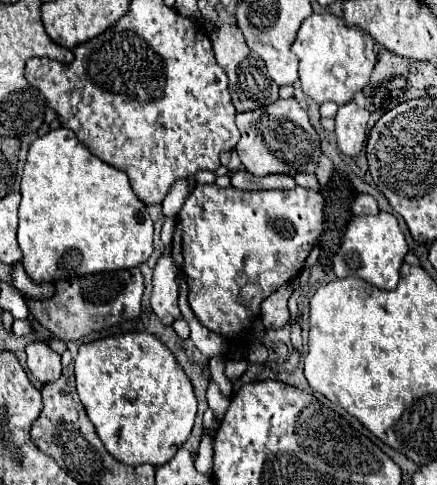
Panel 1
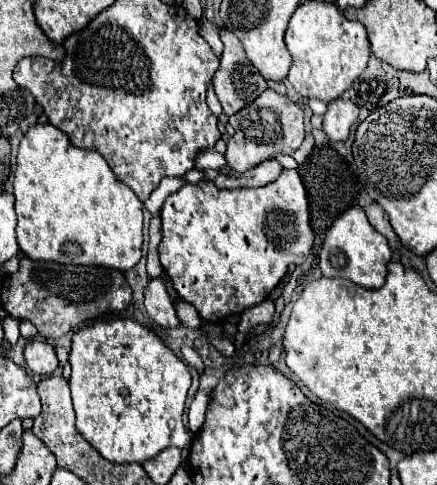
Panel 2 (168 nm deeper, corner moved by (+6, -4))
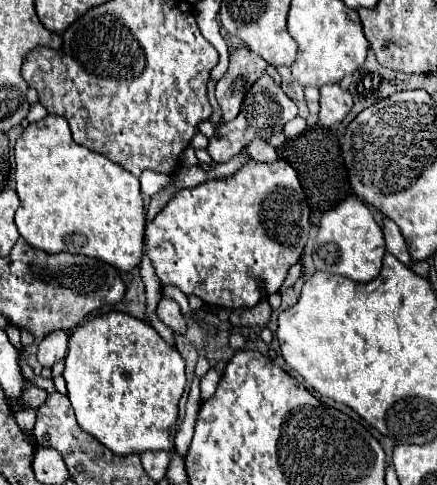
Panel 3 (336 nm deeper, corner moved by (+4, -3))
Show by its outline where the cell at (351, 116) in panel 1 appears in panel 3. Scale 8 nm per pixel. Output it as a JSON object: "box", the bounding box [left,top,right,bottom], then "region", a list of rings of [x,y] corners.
{"box":[320,83,352,129],"region":[[[338,83],[324,85],[320,89],[320,125],[326,129],[336,127],[352,109],[352,95],[342,91]]]}

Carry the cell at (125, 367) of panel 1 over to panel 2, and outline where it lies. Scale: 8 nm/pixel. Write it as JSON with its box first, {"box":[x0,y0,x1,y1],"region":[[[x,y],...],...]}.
{"box":[70,318,192,464],"region":[[[114,318],[78,330],[72,336],[70,366],[76,428],[106,460],[118,464],[142,464],[168,446],[184,448],[192,440],[192,432],[182,424],[184,402],[190,388],[188,366],[146,326],[128,318]]]}

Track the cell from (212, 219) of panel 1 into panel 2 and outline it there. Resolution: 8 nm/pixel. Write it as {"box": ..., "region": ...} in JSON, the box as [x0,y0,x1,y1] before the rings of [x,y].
{"box":[158,168,314,322],"region":[[[282,168],[278,180],[260,188],[220,190],[212,182],[186,184],[166,198],[162,212],[162,240],[158,256],[164,272],[170,276],[178,296],[198,310],[206,322],[218,322],[228,314],[240,314],[246,308],[262,302],[284,278],[288,264],[302,264],[314,246],[310,228],[308,198],[296,170]]]}

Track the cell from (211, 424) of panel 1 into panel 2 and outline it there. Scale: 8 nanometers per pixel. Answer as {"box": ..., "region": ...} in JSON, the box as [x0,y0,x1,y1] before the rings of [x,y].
{"box":[188,392,208,434],"region":[[[196,392],[190,408],[188,408],[188,424],[190,424],[190,432],[196,434],[202,424],[204,424],[204,414],[206,414],[206,406],[208,406],[208,394],[206,392]]]}

